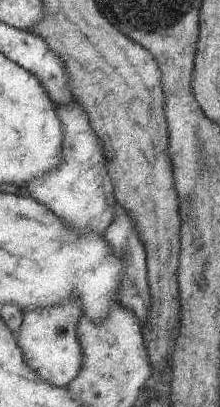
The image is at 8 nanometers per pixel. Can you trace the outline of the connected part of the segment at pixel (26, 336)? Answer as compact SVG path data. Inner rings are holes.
M77 302L73 304L63 304L61 308L47 308L41 312L27 312L25 314L25 324L17 332L19 344L25 350L25 356L29 364L53 386L57 388L67 388L79 374L85 362L85 348L83 342L79 340L81 328L79 328L79 318L83 316L83 310Z

